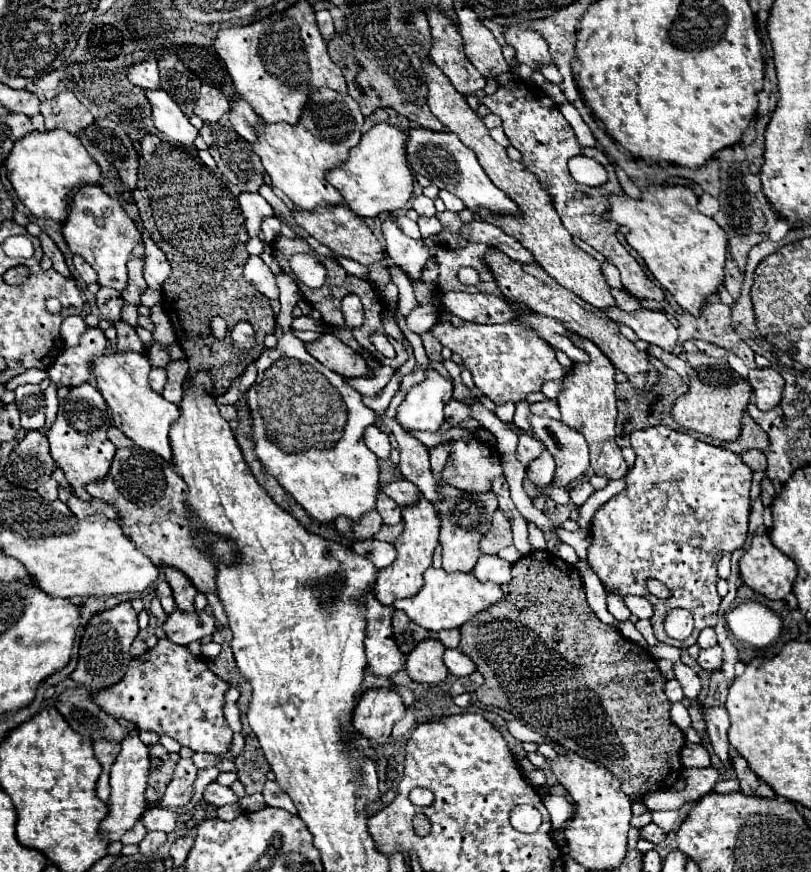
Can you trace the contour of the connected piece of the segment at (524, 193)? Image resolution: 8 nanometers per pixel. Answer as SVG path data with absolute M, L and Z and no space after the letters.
M425 60L423 68L425 68L427 84L429 84L427 102L429 102L429 108L433 110L433 114L447 126L449 132L457 134L459 140L477 154L479 164L483 166L487 176L493 180L493 184L499 186L503 192L507 192L523 212L523 220L509 220L509 216L489 216L489 212L481 212L481 216L485 220L493 222L495 226L499 226L503 232L517 238L527 250L531 250L531 254L535 256L539 266L549 276L553 276L563 288L571 290L581 300L589 302L591 306L595 306L599 310L607 310L611 306L617 306L613 296L611 296L611 286L607 284L607 280L601 272L601 264L593 256L589 256L587 252L583 252L581 248L577 248L573 244L571 234L561 224L561 220L559 220L559 216L549 200L549 194L537 184L537 178L521 162L511 160L507 156L505 148L489 136L489 130L483 124L483 120L469 108L465 98L453 88L449 78L433 62Z

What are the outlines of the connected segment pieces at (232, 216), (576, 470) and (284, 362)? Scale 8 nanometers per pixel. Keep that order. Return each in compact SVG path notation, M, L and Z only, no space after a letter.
M155 134L141 138L137 176L133 200L139 208L139 216L153 242L165 252L171 264L171 274L161 288L163 310L189 362L187 380L197 372L205 372L213 382L211 392L223 396L245 372L253 356L245 358L231 346L231 340L215 340L209 332L209 320L221 316L227 324L235 324L245 318L253 324L259 342L263 342L263 334L275 330L275 314L269 306L269 298L261 296L261 292L243 278L243 264L249 258L245 248L249 234L239 200L221 176L211 172L199 156L171 142L163 142Z
M563 424L563 430L559 430L557 434L555 428L557 426L549 428L551 434L555 434L555 446L553 446L553 452L548 451L556 464L555 476L559 478L561 486L567 486L579 474L585 474L589 470L589 448L587 448L585 438L577 430L567 428Z
M285 332L279 340L277 340L277 346L275 348L267 348L263 346L257 360L255 360L255 366L257 366L257 380L255 384L247 390L245 398L247 398L247 406L249 406L249 416L251 416L251 430L253 430L253 442L255 442L255 456L259 458L259 462L263 464L263 468L283 486L285 492L289 492L295 502L299 506L303 506L307 510L307 514L317 520L317 522L335 522L339 516L345 516L353 522L357 522L363 514L375 510L375 502L377 502L377 494L379 494L379 464L377 464L377 456L367 448L365 440L363 440L363 432L367 426L375 424L375 412L371 408L367 408L363 404L363 398L357 390L353 390L337 372L325 368L323 364L319 364L319 360L315 360L307 350L305 350L305 344L295 338L291 332Z

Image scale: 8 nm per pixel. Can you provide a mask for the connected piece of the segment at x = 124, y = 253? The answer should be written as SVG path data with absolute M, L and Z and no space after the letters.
M99 184L81 186L69 202L69 212L61 232L69 250L93 266L93 270L99 276L97 280L99 286L109 286L115 290L125 288L127 284L125 264L131 256L131 250L137 244L141 244L143 238L141 232L135 228L135 222L129 218L129 214L115 196L103 192Z

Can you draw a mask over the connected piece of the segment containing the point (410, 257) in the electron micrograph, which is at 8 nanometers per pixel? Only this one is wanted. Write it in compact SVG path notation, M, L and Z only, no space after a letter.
M389 216L383 220L383 236L385 236L385 252L389 254L391 262L397 264L405 274L413 280L421 278L421 268L429 260L429 250L423 240L413 240L401 232L397 226L397 218Z

